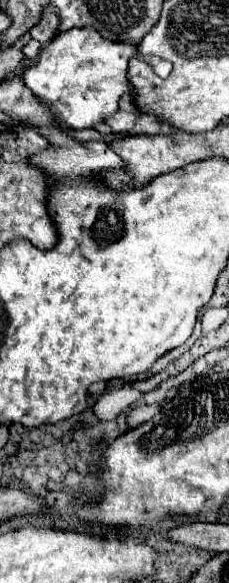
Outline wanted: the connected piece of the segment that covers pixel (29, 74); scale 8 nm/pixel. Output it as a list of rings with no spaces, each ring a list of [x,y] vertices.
[[[83,26],[57,34],[55,40],[41,50],[35,66],[23,72],[23,82],[37,98],[49,102],[57,118],[68,127],[74,130],[93,128],[109,114],[117,112],[119,100],[125,94],[125,72],[131,58],[143,58],[159,78],[167,78],[171,72],[171,62],[155,56],[141,56],[137,44],[107,40],[95,32],[93,26]]]

